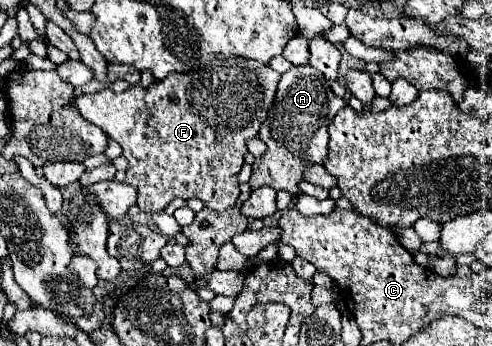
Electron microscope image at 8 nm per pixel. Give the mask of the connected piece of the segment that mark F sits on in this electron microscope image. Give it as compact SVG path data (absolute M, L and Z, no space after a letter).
M229 57L229 59L215 59L209 67L203 67L203 69L197 69L197 75L191 71L191 73L171 73L165 77L165 81L157 81L153 83L151 87L143 87L141 83L135 83L131 85L129 89L121 91L121 93L115 93L115 91L109 91L109 89L103 89L103 91L97 91L97 93L89 93L89 95L83 95L83 97L77 97L73 101L73 105L79 109L79 113L93 125L101 127L103 133L107 133L109 139L117 141L121 147L123 147L123 157L129 161L129 167L127 167L127 179L125 183L135 187L139 191L139 199L137 199L137 205L141 207L141 211L161 211L165 209L165 205L173 199L173 197L181 197L181 199L189 199L189 197L197 197L205 203L205 207L209 209L215 209L215 211L225 211L229 207L235 205L237 197L239 197L239 181L237 181L237 173L241 171L241 165L245 161L245 153L247 153L247 141L249 139L255 139L259 135L259 125L267 119L267 113L275 101L275 93L277 93L277 81L279 81L279 73L273 71L269 65L263 65L261 61L249 61L247 57Z

